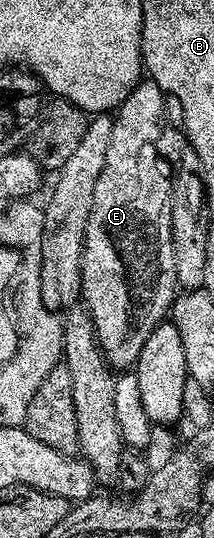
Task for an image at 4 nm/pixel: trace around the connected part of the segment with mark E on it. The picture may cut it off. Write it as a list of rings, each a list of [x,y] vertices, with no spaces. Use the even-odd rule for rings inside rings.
[[[149,79],[139,80],[134,86],[134,90],[129,93],[118,106],[113,114],[114,126],[112,127],[112,139],[108,139],[108,155],[104,159],[104,171],[100,171],[100,179],[96,179],[96,191],[92,191],[92,209],[88,211],[88,227],[84,231],[84,251],[82,252],[82,291],[80,294],[81,304],[85,312],[90,314],[90,322],[94,325],[94,330],[98,336],[98,346],[102,348],[103,355],[106,356],[106,364],[114,371],[126,371],[137,365],[138,356],[144,347],[148,335],[162,321],[167,320],[170,306],[174,303],[178,280],[176,279],[176,259],[172,259],[172,191],[174,190],[174,172],[178,170],[178,165],[182,161],[182,151],[184,148],[184,133],[177,124],[166,118],[167,94],[162,92],[162,88]]]

